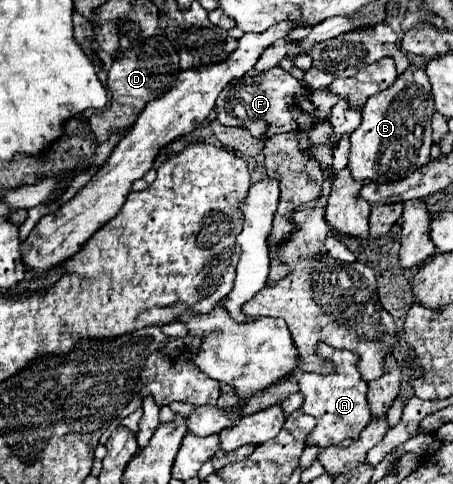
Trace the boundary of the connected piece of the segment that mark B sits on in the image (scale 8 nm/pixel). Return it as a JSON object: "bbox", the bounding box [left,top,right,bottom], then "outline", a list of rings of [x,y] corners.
{"bbox":[348,65,434,183],"outline":[[[410,65],[392,87],[372,95],[362,109],[362,123],[350,137],[348,167],[354,181],[392,183],[408,177],[416,169],[424,167],[432,149],[432,121],[434,101],[430,95],[428,75]]]}

